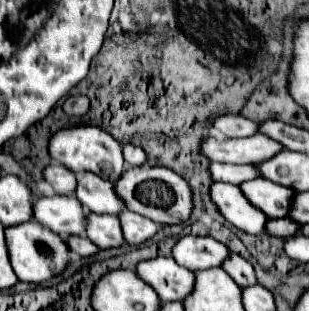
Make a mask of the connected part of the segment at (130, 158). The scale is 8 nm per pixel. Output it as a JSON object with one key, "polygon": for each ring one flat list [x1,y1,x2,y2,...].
{"polygon":[[131,144,123,146,123,156,129,166,143,166,147,162,147,154,139,146,131,146]]}

